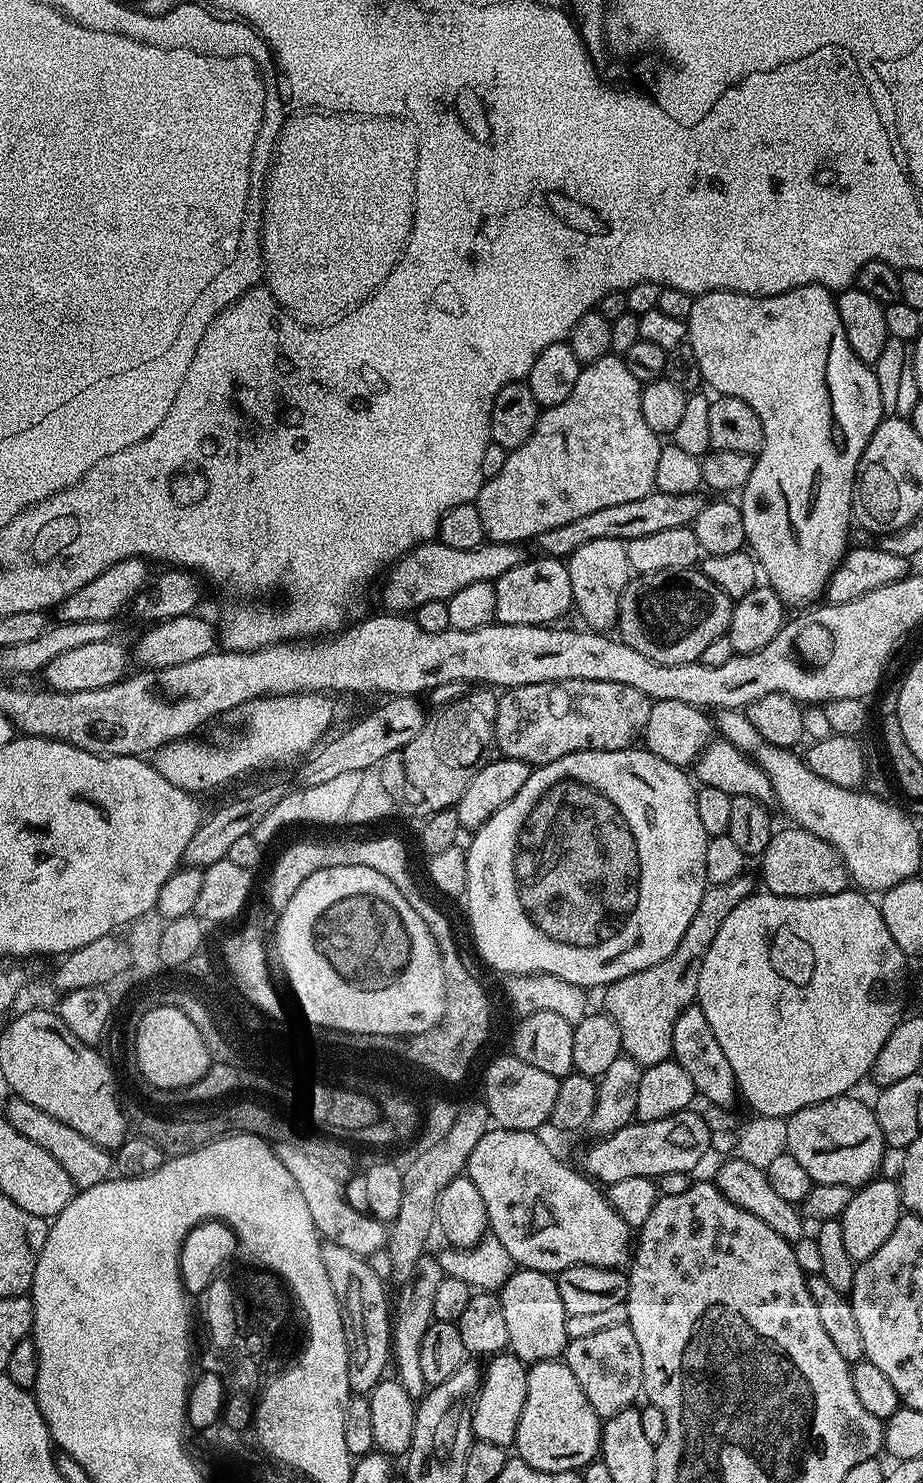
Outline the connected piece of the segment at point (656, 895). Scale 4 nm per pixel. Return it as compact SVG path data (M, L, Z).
M640 746L620 748L617 752L575 752L566 758L558 758L558 762L550 762L549 764L533 767L530 778L526 778L526 786L522 786L522 790L518 790L518 794L514 794L514 798L510 798L510 802L506 802L506 806L502 806L502 810L495 812L483 826L475 829L473 836L476 837L473 838L472 845L467 845L466 848L469 872L468 890L466 893L466 901L468 900L468 924L472 927L472 940L476 943L476 948L480 951L481 958L490 967L497 968L500 972L509 972L507 975L512 978L531 978L534 974L550 974L554 978L562 978L566 982L574 982L578 988L589 990L595 990L595 988L597 990L603 989L618 978L626 978L638 970L646 970L650 966L670 958L670 954L674 954L674 950L678 950L678 946L682 942L690 922L694 922L694 914L698 914L698 902L702 902L702 894L705 888L709 887L708 875L706 874L706 846L710 838L706 834L706 830L702 830L702 821L698 818L697 789L695 787L692 788L693 781L690 779L690 776L690 781L688 781L688 776L684 772L687 771L681 765L666 762L662 758L655 756L653 752L647 751Z

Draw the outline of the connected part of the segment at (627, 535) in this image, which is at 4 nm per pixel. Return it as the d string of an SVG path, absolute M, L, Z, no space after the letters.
M653 490L650 495L644 495L640 499L622 502L621 505L606 506L605 509L586 514L583 518L576 518L574 522L566 523L565 526L544 531L536 536L534 544L547 557L566 558L578 546L585 545L586 542L592 542L597 538L614 538L615 540L627 542L643 535L656 534L661 530L687 528L692 521L698 518L698 514L704 509L705 503L705 497L700 497L700 494L696 492L690 494L666 494L665 492Z

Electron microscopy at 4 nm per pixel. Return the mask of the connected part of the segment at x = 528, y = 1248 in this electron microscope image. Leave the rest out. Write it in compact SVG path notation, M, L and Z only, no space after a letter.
M493 1127L484 1133L480 1144L474 1146L466 1175L474 1182L474 1186L478 1186L482 1202L486 1202L491 1235L496 1236L502 1246L506 1246L506 1254L510 1254L513 1265L555 1274L579 1264L623 1269L629 1263L630 1229L627 1222L616 1213L607 1195L594 1186L583 1171L575 1172L548 1149L547 1142L540 1134Z

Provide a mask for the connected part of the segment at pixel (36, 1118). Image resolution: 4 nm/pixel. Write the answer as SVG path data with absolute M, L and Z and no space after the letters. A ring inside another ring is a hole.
M13 1095L11 1099L6 1112L6 1119L10 1122L10 1126L14 1126L14 1130L18 1130L22 1138L30 1138L30 1142L42 1146L42 1150L46 1150L46 1154L50 1154L58 1162L58 1166L62 1166L62 1170L70 1174L73 1185L77 1189L98 1186L113 1175L114 1160L109 1149L90 1142L88 1138L82 1138L78 1130L66 1126L66 1122L58 1122L58 1118L50 1118L46 1110L38 1110L38 1106L26 1102L21 1096Z

